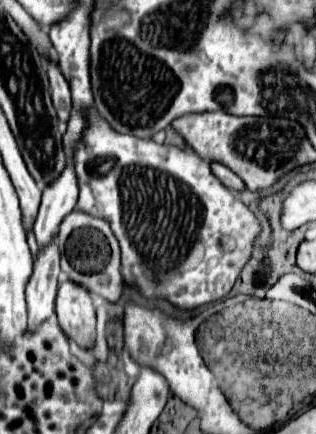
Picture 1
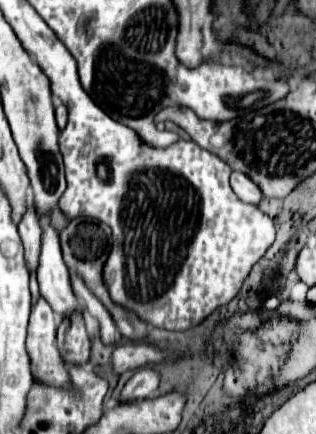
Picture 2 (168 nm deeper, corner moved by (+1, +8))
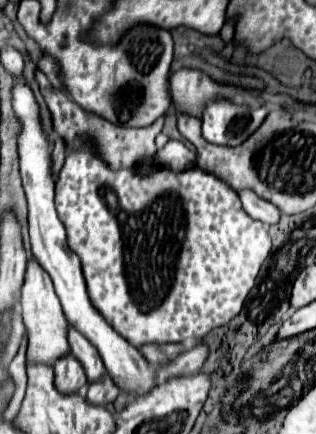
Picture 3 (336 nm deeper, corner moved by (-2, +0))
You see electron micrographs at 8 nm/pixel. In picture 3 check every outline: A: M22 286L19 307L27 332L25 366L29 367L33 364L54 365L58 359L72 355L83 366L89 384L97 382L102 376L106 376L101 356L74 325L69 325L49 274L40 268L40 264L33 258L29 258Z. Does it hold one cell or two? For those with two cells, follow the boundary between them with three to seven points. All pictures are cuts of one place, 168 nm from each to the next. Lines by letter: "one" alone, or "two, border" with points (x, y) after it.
A: two, border (70, 325), (66, 329), (66, 334), (69, 350), (72, 354)

